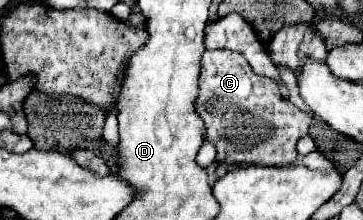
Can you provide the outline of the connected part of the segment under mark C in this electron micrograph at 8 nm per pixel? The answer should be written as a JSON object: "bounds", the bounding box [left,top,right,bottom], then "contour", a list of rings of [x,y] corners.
{"bounds":[196,50,312,166],"contour":[[[206,50],[200,60],[196,112],[204,122],[204,138],[216,148],[216,162],[284,166],[298,156],[296,144],[308,134],[312,116],[280,96],[276,80],[258,76],[240,52]]]}

